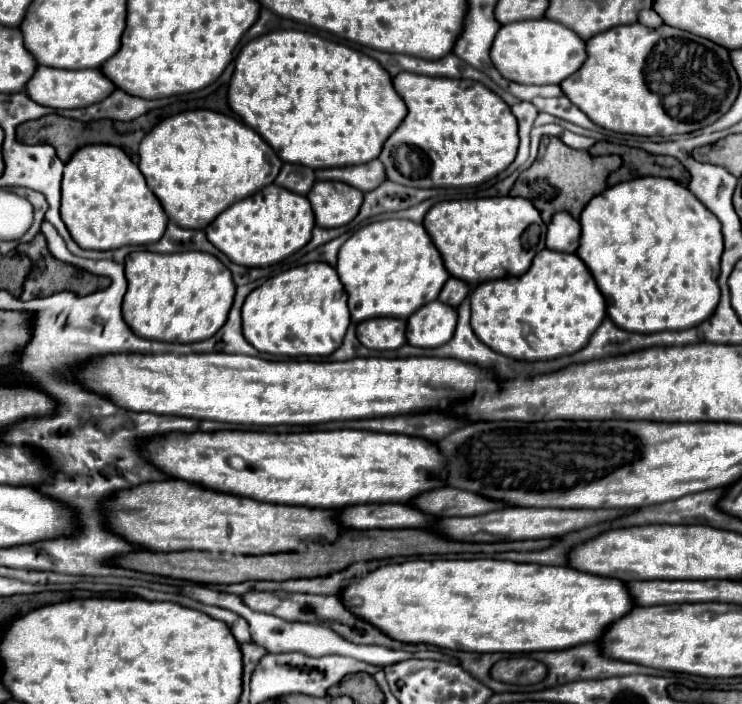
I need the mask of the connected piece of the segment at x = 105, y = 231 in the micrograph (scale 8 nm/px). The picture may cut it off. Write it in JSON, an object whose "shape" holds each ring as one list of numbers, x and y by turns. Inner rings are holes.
{"shape":[[91,144,79,148,65,164,61,186,61,218,85,250,117,250,131,244,157,242,167,226,167,214,147,188,141,170,117,146]]}

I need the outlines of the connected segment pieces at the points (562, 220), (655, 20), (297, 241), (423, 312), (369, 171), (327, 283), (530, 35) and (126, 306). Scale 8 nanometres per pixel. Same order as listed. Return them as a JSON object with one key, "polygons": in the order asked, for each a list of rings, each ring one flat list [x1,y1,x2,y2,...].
{"polygons":[[[557,212,547,226,547,248,557,252,575,252,579,246,581,226,569,212]],[[641,10,641,16,639,16,639,22,645,24,647,28,659,28,663,24,663,20,659,18,657,12,653,10]],[[269,184,263,190,259,190,257,194,235,202,233,206,229,206,225,212,221,212,207,228,205,234,209,238,209,242,213,242,213,246,217,246,233,264,239,266,271,266,277,264,281,260,285,260,287,256,291,256,293,252,301,250,309,240,311,240,311,230,315,228,315,216,311,210,311,204,305,196,289,192,281,186]],[[439,300,425,304,407,320,407,342,419,348,437,348,451,340,457,326,457,310]],[[371,160,367,164,357,164,357,166,315,170,315,176,317,180,339,180,359,188,361,192,369,192,385,180,385,170,379,160]],[[325,262,303,264,269,278,247,296,241,316,249,344,263,354,289,358,333,354,351,324,345,288,335,268]],[[547,18,505,24,491,46,491,60,499,74,509,82,521,84,561,84,581,68,585,56,585,42,563,24]],[[131,252,125,258,125,276,129,288,123,298,123,318,137,336,147,340,185,342,185,344,207,340,225,324,235,296,235,284,231,280,231,272,215,256,205,252,179,252,179,254]]]}

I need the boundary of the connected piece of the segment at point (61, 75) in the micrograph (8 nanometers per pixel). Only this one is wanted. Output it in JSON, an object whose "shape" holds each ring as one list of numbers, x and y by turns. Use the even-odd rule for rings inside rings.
{"shape":[[37,66,35,74,31,76,23,92,29,92,31,100,37,100,37,104,47,106,47,108,85,108,85,106,105,100,113,90,115,86,101,74,101,70,69,72,69,70]]}

